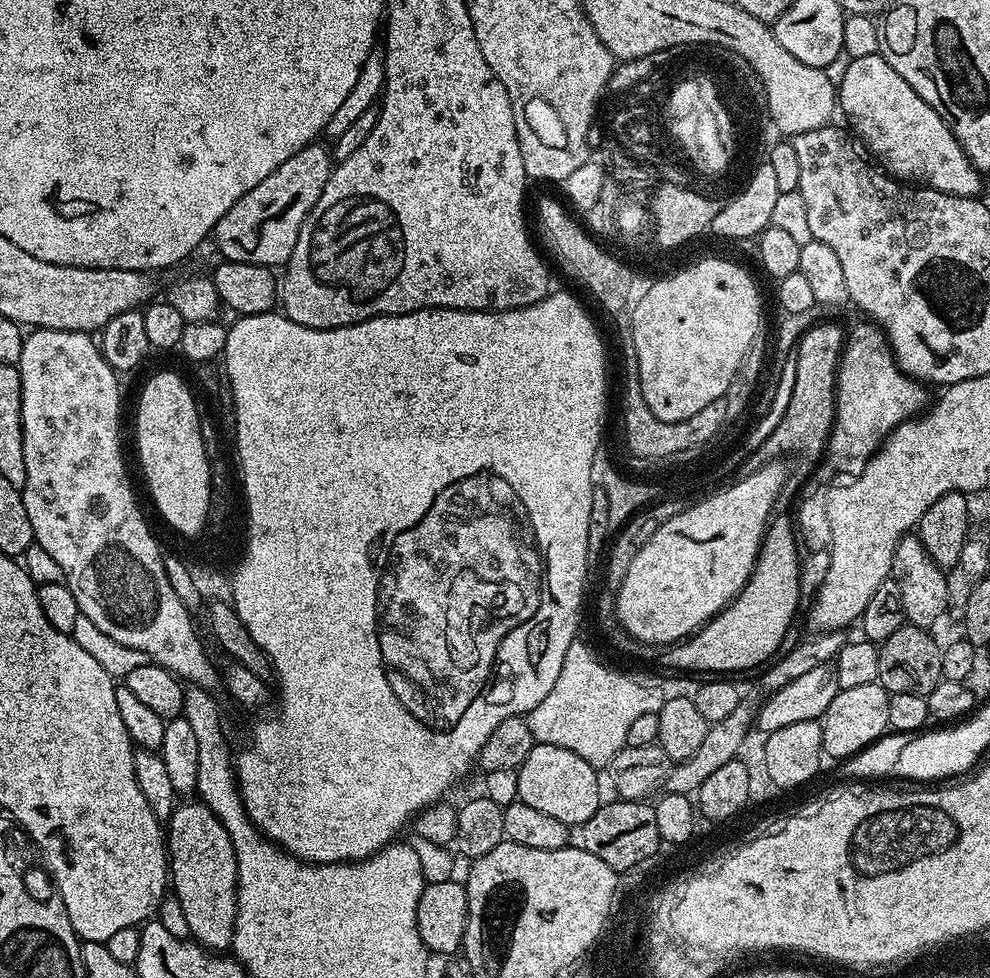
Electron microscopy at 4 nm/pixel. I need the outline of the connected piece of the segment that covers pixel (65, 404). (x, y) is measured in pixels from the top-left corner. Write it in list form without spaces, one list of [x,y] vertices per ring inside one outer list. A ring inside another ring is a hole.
[[[38,328],[29,331],[24,337],[21,360],[19,362],[20,385],[22,386],[22,426],[24,427],[24,453],[26,454],[26,482],[22,489],[26,514],[30,517],[30,526],[34,530],[34,544],[46,550],[50,558],[54,558],[63,572],[63,579],[68,589],[74,594],[74,602],[78,602],[80,615],[88,620],[102,634],[114,638],[122,646],[130,646],[130,650],[142,650],[149,661],[161,664],[166,670],[179,676],[181,681],[197,688],[215,689],[218,684],[218,668],[212,665],[196,628],[192,625],[193,613],[174,594],[174,586],[170,586],[170,578],[166,578],[164,565],[165,553],[160,552],[148,524],[144,521],[144,512],[136,501],[136,492],[128,481],[128,468],[124,465],[124,452],[120,449],[120,380],[116,369],[106,362],[100,345],[87,332],[71,332],[70,330],[50,330]]]

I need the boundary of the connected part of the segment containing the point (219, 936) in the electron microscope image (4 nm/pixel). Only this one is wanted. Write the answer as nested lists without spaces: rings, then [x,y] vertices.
[[[177,803],[166,821],[170,888],[182,904],[191,939],[209,950],[228,950],[232,947],[238,910],[238,862],[226,826],[222,826],[207,804],[195,803]]]

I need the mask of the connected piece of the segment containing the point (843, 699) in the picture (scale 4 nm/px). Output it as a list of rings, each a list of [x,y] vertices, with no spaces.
[[[880,683],[853,686],[851,690],[840,689],[834,702],[826,706],[820,720],[824,743],[823,755],[833,756],[839,762],[844,762],[849,757],[858,755],[862,749],[879,741],[889,731],[890,702],[888,697],[889,692]]]

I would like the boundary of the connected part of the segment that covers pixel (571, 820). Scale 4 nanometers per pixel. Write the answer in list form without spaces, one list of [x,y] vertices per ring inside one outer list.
[[[535,743],[516,774],[518,798],[526,802],[526,806],[534,806],[558,818],[558,822],[582,826],[600,809],[602,803],[600,780],[596,776],[599,776],[597,769],[592,768],[586,758],[578,758],[574,750]]]

